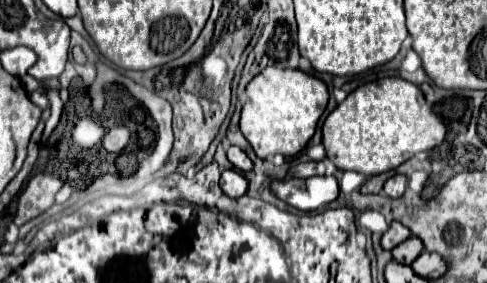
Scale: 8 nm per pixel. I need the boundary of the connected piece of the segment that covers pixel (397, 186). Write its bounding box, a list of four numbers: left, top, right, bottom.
[383,174,407,198]

